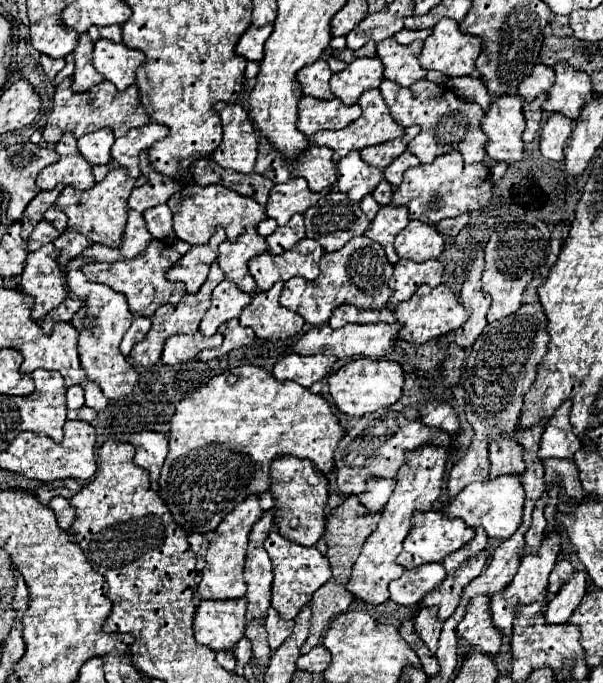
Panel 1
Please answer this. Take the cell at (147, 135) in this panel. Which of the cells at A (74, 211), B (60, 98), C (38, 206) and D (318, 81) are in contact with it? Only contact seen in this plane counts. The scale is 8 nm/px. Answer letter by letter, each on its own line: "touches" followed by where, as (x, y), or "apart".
A: touches (128, 173)
B: touches (131, 128)
C: apart
D: apart

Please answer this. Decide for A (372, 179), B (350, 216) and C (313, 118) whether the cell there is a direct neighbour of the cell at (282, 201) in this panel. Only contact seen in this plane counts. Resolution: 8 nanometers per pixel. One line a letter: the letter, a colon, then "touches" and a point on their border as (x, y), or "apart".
A: apart
B: touches (312, 205)
C: apart

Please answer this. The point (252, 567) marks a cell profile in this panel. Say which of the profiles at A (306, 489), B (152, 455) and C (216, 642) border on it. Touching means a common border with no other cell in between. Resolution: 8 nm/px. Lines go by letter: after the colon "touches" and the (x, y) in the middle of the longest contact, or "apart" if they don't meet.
A: touches (272, 518)
B: apart
C: touches (246, 609)

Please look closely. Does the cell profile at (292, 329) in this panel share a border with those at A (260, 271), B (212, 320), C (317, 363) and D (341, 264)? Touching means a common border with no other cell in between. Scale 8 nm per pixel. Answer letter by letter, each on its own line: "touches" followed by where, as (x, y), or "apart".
A: touches (271, 286)
B: touches (245, 306)
C: apart
D: touches (287, 307)

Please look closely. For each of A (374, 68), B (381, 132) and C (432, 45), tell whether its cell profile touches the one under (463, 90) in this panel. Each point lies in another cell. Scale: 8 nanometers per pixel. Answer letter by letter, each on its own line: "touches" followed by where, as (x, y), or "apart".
A: apart
B: apart
C: touches (458, 76)

